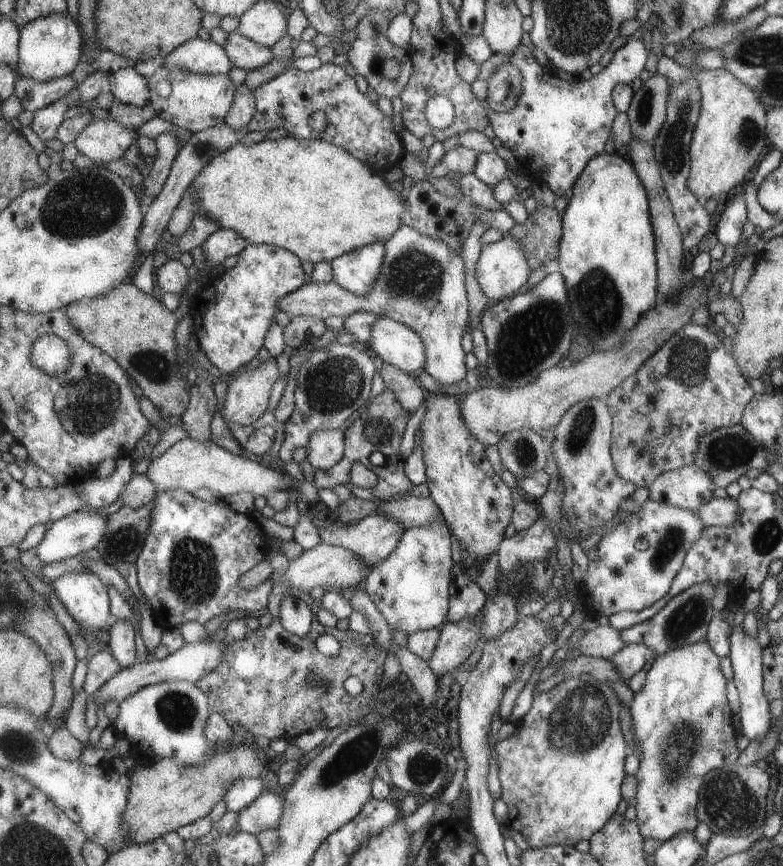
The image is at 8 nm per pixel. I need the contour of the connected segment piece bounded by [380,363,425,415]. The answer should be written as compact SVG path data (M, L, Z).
M384 363L381 376L385 386L396 392L399 402L411 415L421 408L421 402L425 398L425 390L415 374L406 373L403 369Z

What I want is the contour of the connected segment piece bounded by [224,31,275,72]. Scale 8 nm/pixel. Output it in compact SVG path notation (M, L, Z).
M235 31L229 34L224 47L234 66L246 72L260 69L275 58L272 47L263 46Z

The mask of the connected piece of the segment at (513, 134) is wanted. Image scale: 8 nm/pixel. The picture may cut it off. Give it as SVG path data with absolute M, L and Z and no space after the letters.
M631 38L620 45L612 54L609 63L598 73L592 74L587 80L569 83L559 79L554 73L555 70L549 65L541 66L532 55L532 49L519 43L518 47L512 50L512 53L492 52L489 58L478 64L479 72L470 86L476 100L481 101L482 105L486 105L488 82L496 68L505 63L512 63L520 70L522 89L515 108L508 113L489 111L487 114L488 124L491 126L494 136L500 140L501 146L512 150L520 169L532 175L537 181L543 181L556 197L563 196L563 194L573 194L573 185L585 165L597 154L601 154L605 150L605 146L609 146L611 126L613 126L613 119L618 113L612 102L613 89L617 83L629 83L638 76L644 69L645 61L648 60L648 52L645 50L641 39Z

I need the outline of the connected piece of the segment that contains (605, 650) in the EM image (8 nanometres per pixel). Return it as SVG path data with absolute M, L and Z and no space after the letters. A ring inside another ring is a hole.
M597 625L589 629L574 646L565 646L568 654L573 648L577 648L581 655L602 659L611 658L621 647L625 646L620 637L620 631L611 625Z

